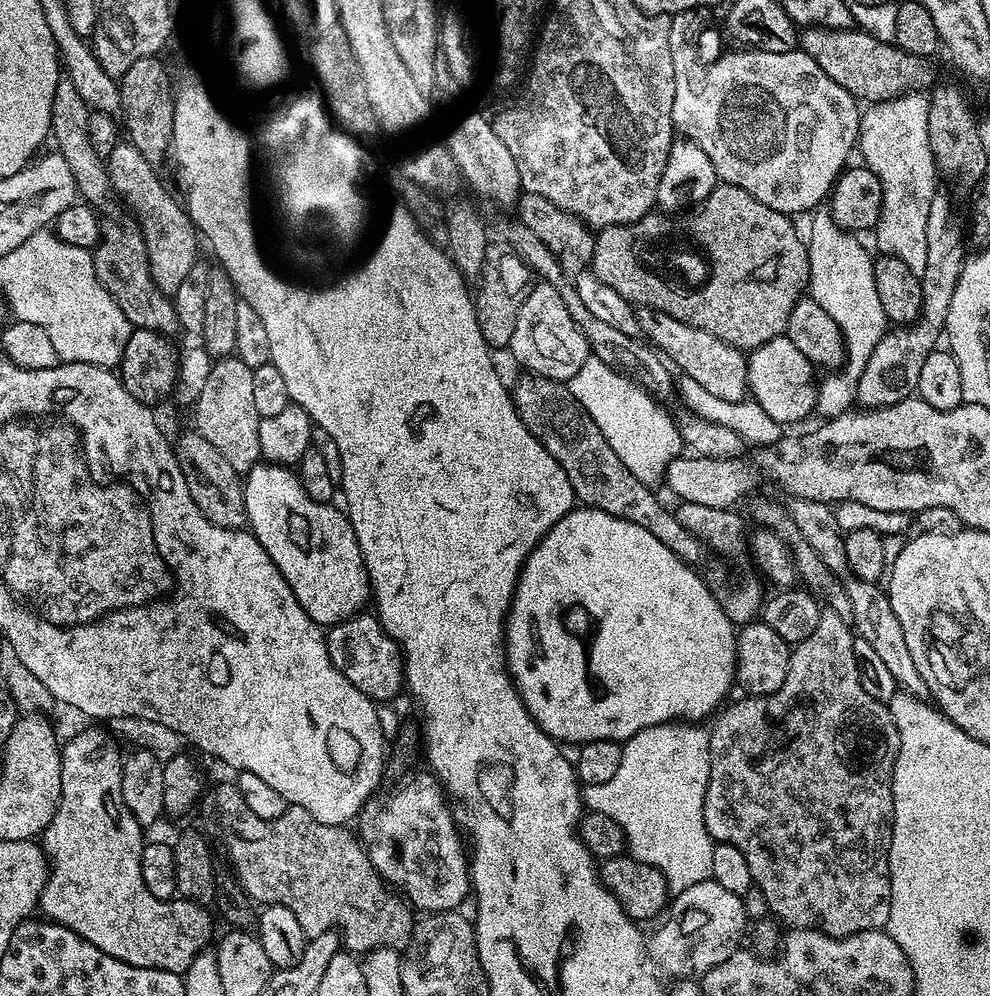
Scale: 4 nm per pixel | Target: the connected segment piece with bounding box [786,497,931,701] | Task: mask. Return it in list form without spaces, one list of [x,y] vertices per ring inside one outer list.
[[[791,497],[787,501],[786,511],[788,517],[795,522],[801,537],[812,546],[822,562],[841,581],[852,605],[854,615],[852,628],[857,637],[868,642],[877,651],[878,658],[885,663],[886,670],[890,671],[891,677],[894,678],[899,689],[918,697],[920,700],[929,701],[931,699],[929,686],[922,680],[917,666],[914,665],[914,658],[911,657],[910,648],[906,645],[906,638],[902,626],[898,623],[897,615],[894,614],[893,607],[890,606],[887,591],[877,583],[858,579],[849,570],[844,540],[845,533],[837,522],[833,507],[820,502],[811,502],[810,499]]]

